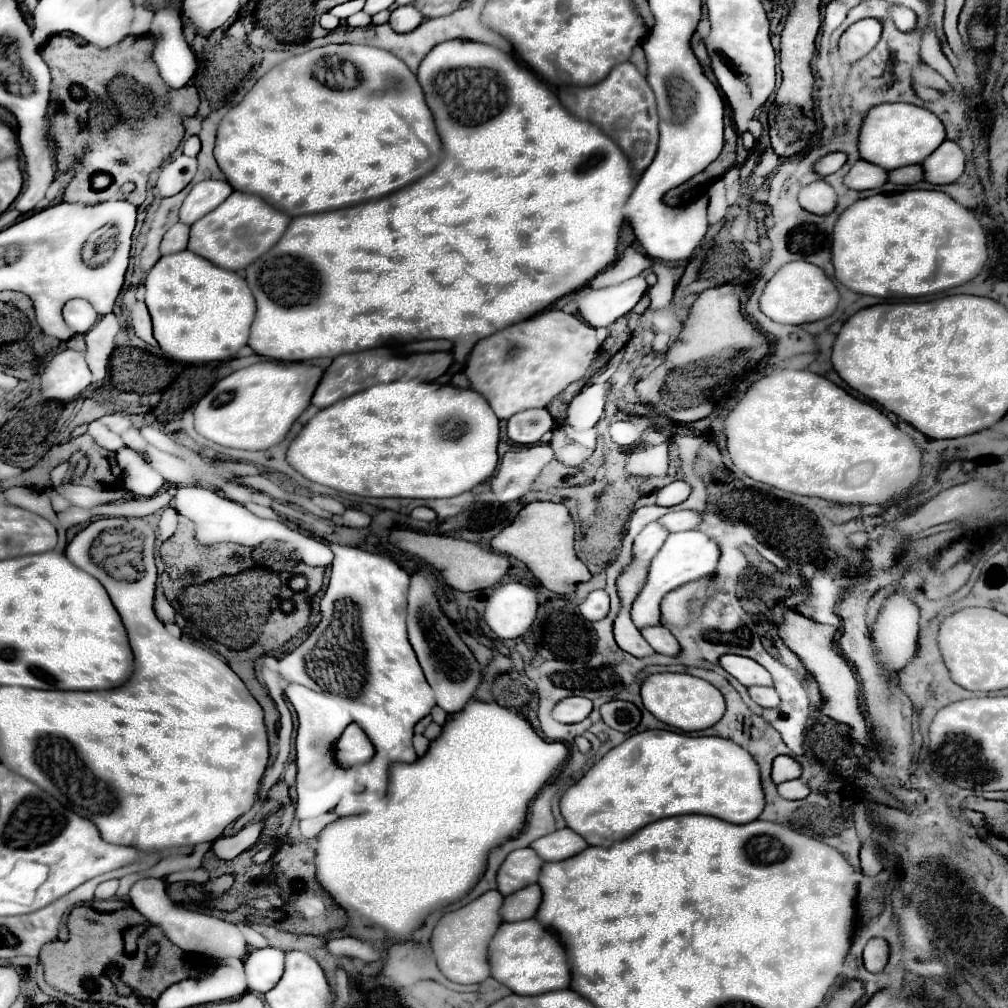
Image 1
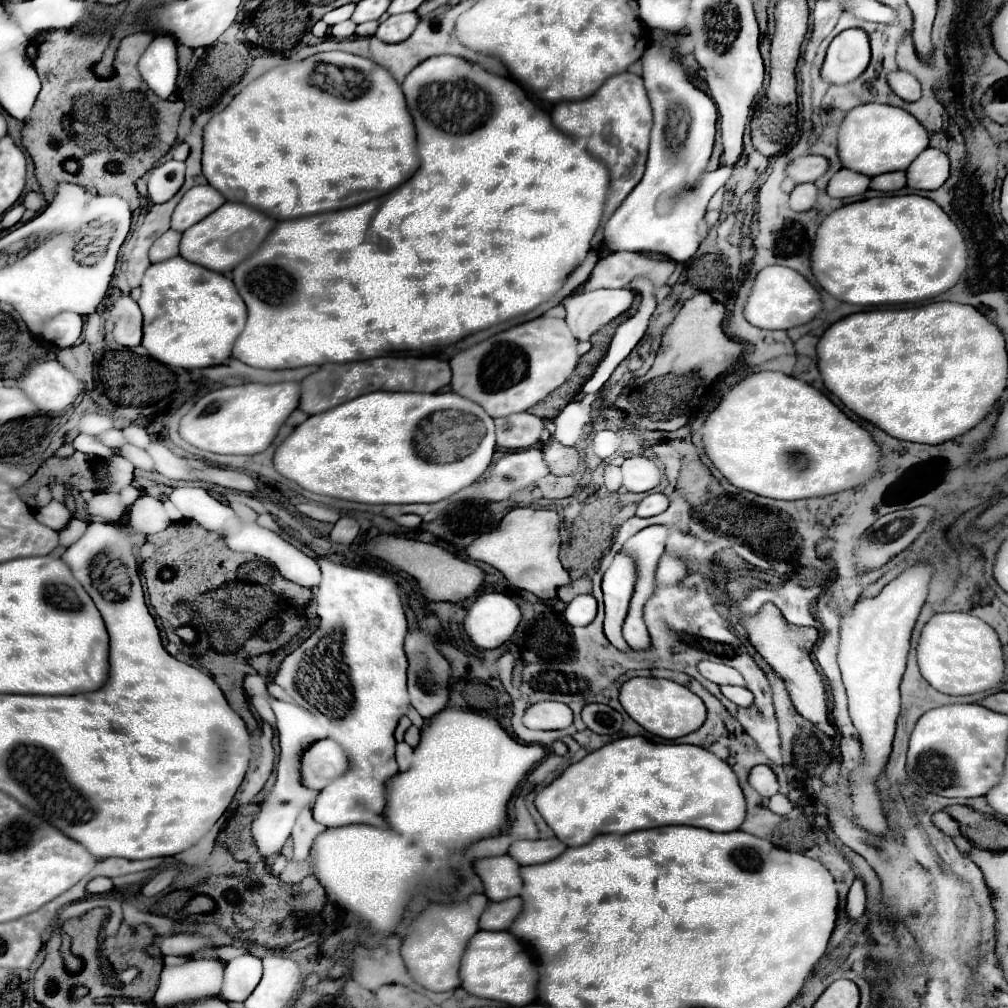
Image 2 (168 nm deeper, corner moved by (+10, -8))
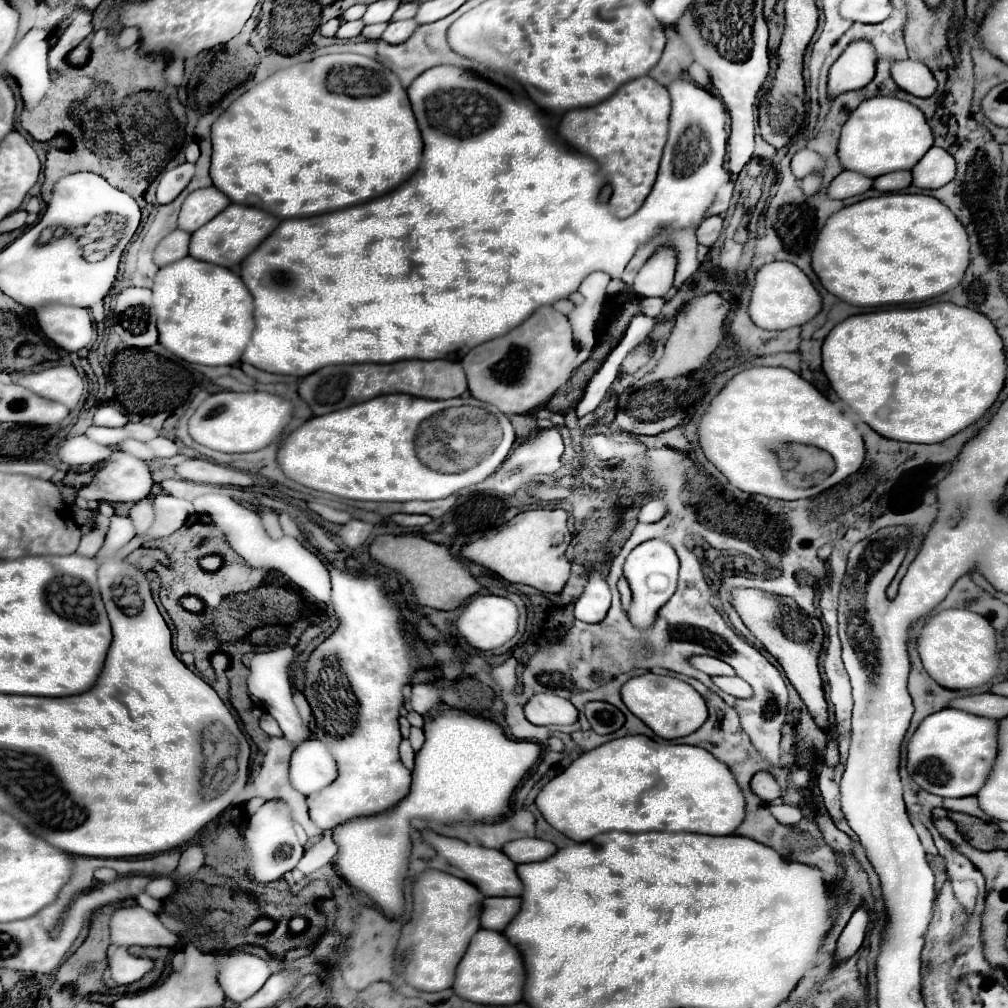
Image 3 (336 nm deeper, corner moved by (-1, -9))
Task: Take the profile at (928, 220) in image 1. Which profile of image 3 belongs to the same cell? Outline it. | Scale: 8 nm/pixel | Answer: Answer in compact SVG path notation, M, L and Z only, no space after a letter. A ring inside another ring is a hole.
M882 194L878 198L866 198L862 202L856 202L852 206L844 206L840 212L836 212L834 216L828 218L826 226L822 228L822 232L818 234L818 242L814 246L814 254L812 254L812 268L818 274L822 286L838 296L840 300L852 304L852 306L894 306L894 304L912 304L924 302L928 298L936 298L944 292L950 292L952 288L956 288L966 272L970 264L970 242L968 242L968 234L964 230L964 226L958 222L958 218L950 212L948 206L944 206L940 200L926 196L926 194Z

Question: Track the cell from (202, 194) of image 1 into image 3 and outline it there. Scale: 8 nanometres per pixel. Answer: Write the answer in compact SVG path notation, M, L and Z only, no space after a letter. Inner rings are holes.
M216 186L194 190L182 204L182 210L178 216L178 228L192 234L194 230L210 222L214 214L220 214L228 204L230 204L230 198L222 194Z

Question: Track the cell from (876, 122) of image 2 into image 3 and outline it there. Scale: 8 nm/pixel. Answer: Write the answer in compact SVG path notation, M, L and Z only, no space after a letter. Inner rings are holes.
M870 98L864 100L848 118L842 128L838 158L846 170L878 178L886 172L912 170L912 166L930 150L934 136L926 124L924 114L910 102L898 98Z

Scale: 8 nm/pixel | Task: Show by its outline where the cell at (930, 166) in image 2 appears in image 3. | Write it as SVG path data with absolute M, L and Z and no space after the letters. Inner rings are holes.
M932 146L924 158L912 168L914 186L932 190L946 186L956 176L956 160L942 148Z

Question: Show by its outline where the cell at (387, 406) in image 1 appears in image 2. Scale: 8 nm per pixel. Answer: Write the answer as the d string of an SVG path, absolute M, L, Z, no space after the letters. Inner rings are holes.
M373 391L353 401L341 403L329 411L309 417L277 447L273 455L275 469L295 481L299 487L357 503L437 503L463 487L475 483L491 461L495 451L493 419L481 405L449 393L389 393ZM459 409L483 419L487 435L481 445L465 459L455 463L429 463L415 455L413 435L421 419L433 411Z

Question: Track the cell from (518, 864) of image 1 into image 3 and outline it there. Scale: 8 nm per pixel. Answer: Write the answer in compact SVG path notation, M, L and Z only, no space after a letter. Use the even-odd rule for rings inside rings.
M428 830L424 832L424 840L430 846L434 846L434 850L442 858L446 858L452 866L458 866L464 872L464 876L468 876L470 882L478 886L486 896L520 896L522 894L522 880L516 874L516 862L510 862L510 858L506 858L504 852L482 848L482 846L470 846L462 840L444 838Z

